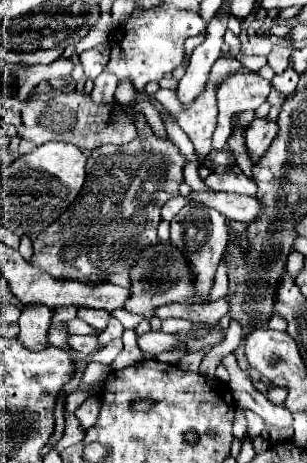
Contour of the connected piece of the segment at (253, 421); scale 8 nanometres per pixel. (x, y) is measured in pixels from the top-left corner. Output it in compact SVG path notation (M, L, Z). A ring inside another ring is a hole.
M238 407L238 409L242 409L244 411L244 415L246 415L246 421L248 421L248 431L250 431L250 435L252 437L256 437L264 431L264 421L263 419L256 415L256 413L252 413L252 411L248 411L248 409L244 409L244 407Z

